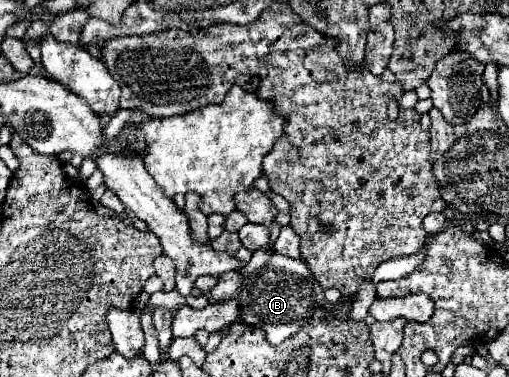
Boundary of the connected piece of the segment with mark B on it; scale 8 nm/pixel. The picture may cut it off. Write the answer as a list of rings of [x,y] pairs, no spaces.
[[[274,253],[256,273],[244,279],[238,301],[242,307],[242,323],[262,327],[272,345],[278,345],[294,335],[308,321],[308,317],[314,315],[314,307],[324,307],[326,303],[324,289],[316,283],[306,263],[278,253]]]

